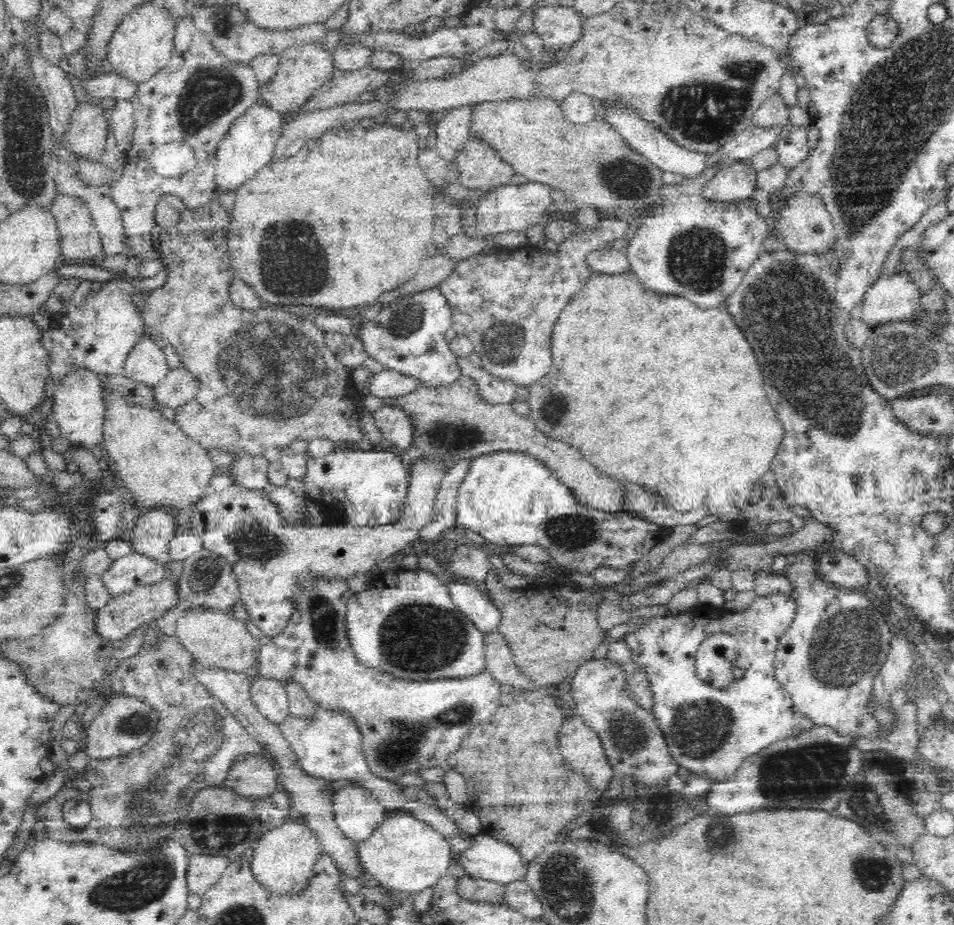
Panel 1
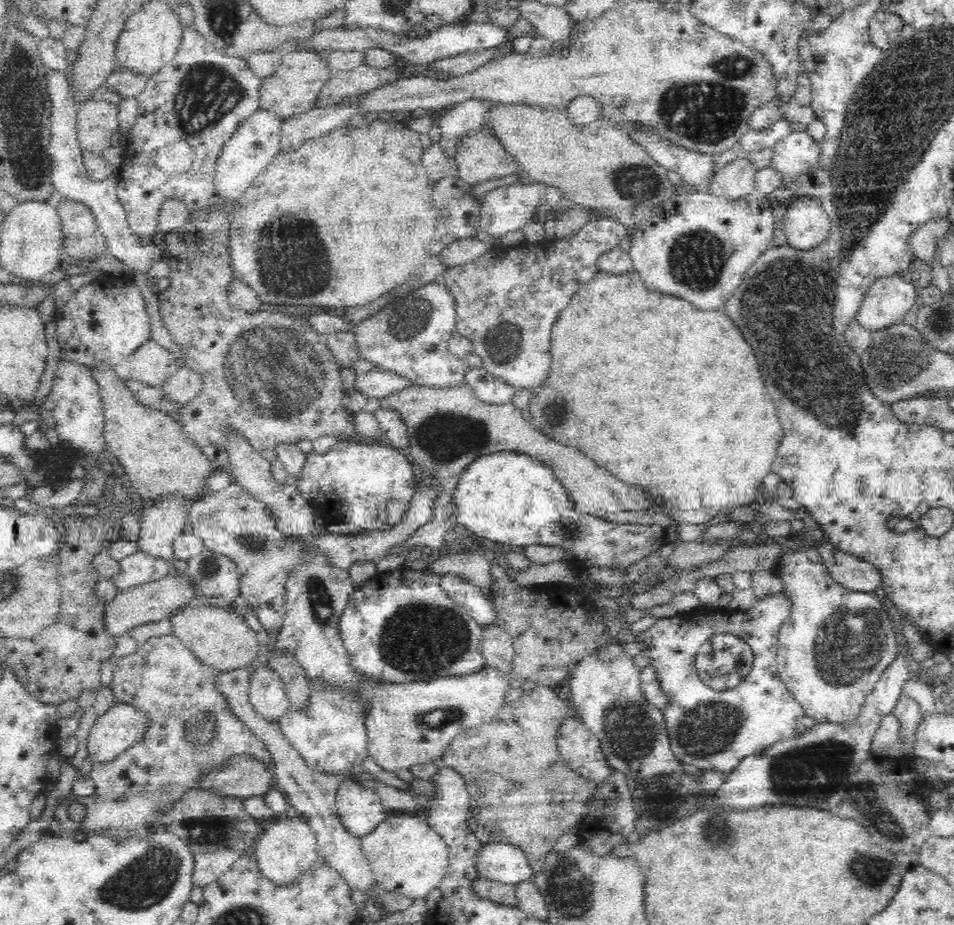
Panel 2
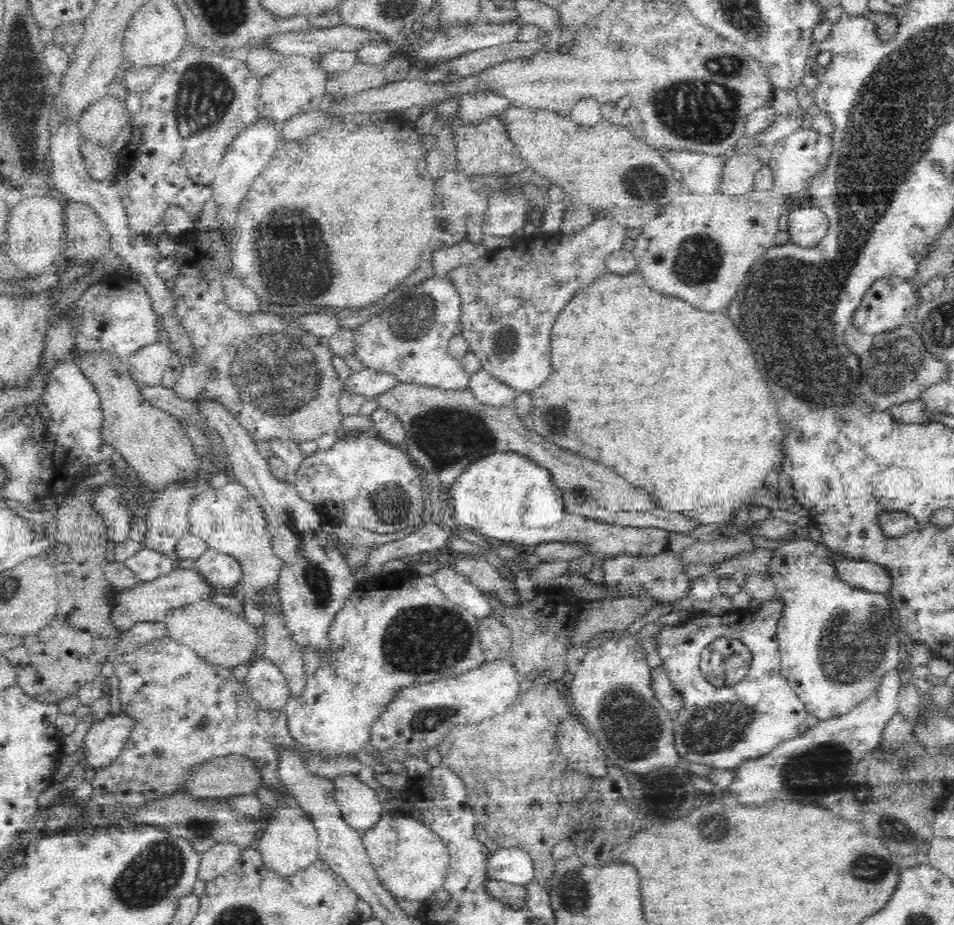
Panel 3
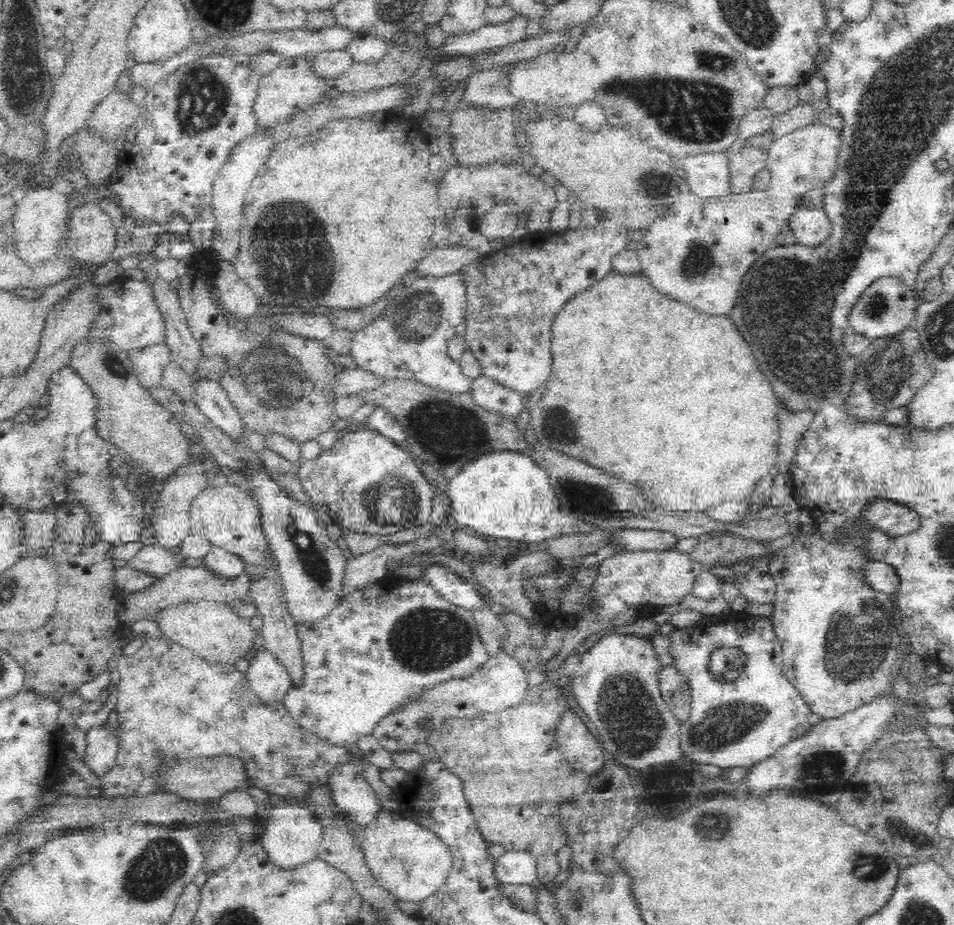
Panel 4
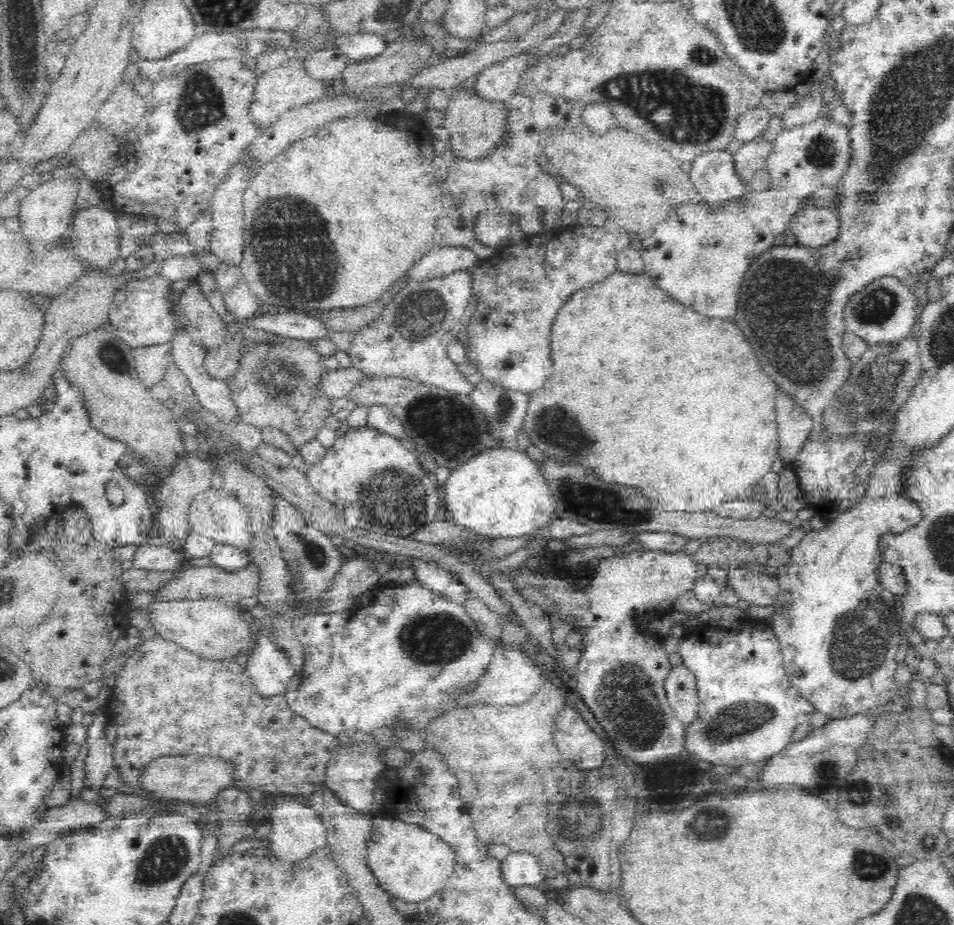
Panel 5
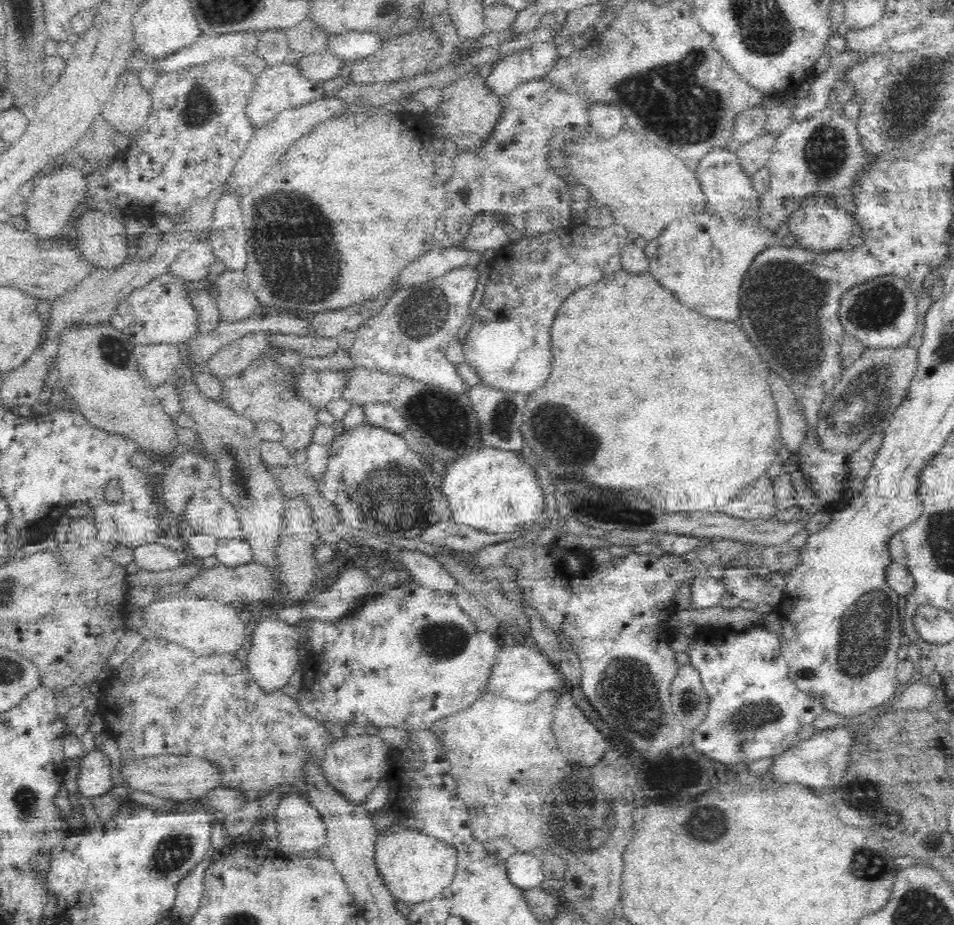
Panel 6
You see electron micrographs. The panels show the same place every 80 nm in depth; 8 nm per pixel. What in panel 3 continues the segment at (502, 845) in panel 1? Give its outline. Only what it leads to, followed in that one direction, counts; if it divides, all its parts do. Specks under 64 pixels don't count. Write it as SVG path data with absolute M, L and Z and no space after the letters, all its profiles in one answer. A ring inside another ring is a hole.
M500 847L488 858L490 878L517 885L534 881L536 869L531 855L519 848Z

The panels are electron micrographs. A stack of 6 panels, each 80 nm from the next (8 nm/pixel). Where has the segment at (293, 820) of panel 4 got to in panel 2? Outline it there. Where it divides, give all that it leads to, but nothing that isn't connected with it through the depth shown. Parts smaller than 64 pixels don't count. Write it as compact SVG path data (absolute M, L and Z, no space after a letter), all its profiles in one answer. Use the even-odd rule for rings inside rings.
M289 806L283 813L275 816L275 821L259 835L254 845L262 875L277 883L292 882L311 868L313 862L320 859L317 838L310 823L301 816L299 811Z

